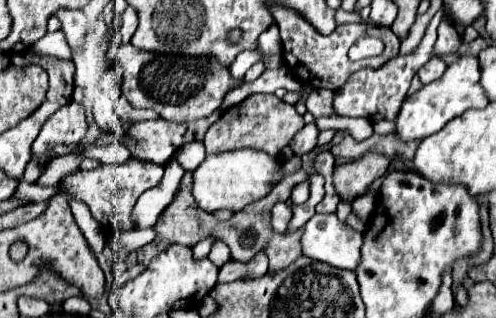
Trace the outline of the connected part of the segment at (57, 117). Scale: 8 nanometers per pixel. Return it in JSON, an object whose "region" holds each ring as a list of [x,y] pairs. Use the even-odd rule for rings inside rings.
{"region":[[[70,102],[66,106],[62,106],[40,130],[36,142],[32,144],[32,156],[38,158],[42,162],[42,166],[46,166],[50,162],[50,152],[64,144],[78,144],[88,130],[88,122],[86,122],[86,110],[82,104]]]}

